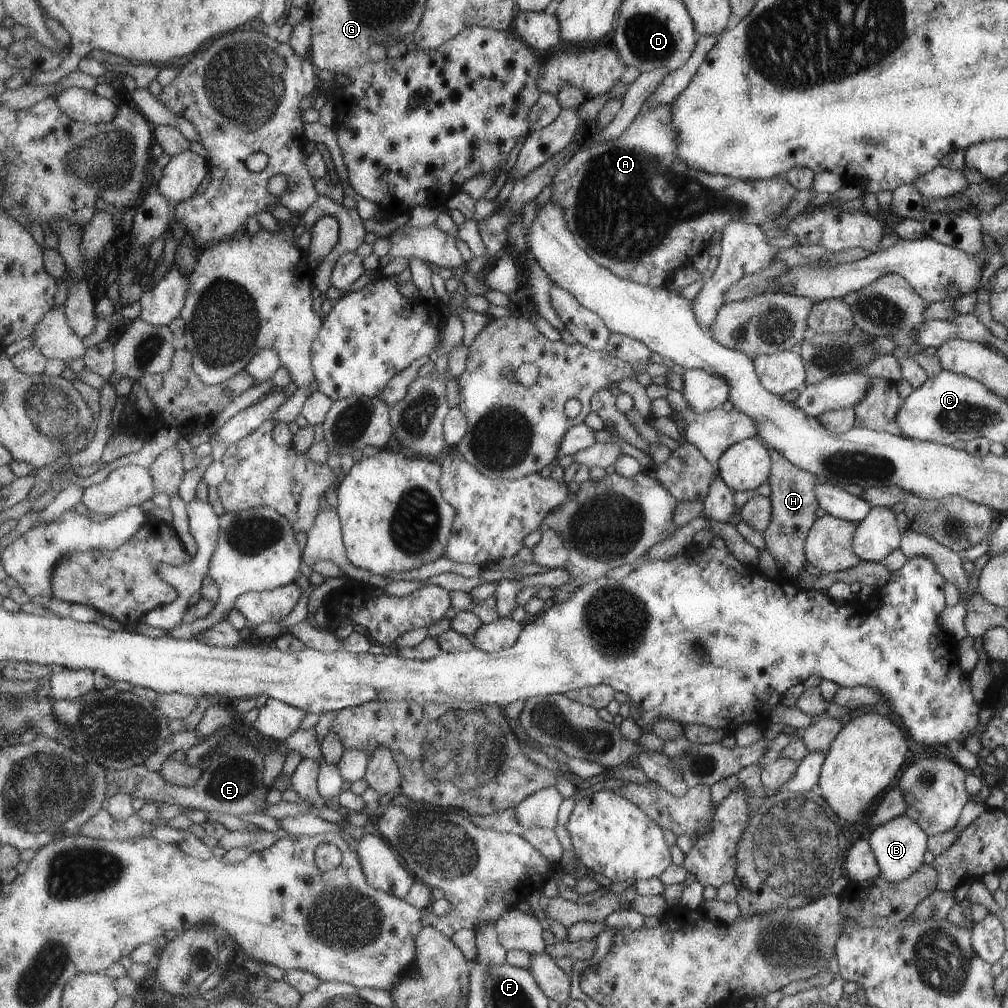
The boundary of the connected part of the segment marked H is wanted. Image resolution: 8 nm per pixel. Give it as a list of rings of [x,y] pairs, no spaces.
[[[773,448],[766,449],[770,460],[770,474],[766,482],[770,485],[768,497],[773,514],[770,518],[770,526],[761,535],[765,542],[764,549],[781,564],[779,571],[783,571],[785,576],[790,578],[799,570],[803,570],[803,563],[806,562],[802,546],[812,522],[816,519],[815,508],[819,507],[813,490],[816,476],[797,468]]]

